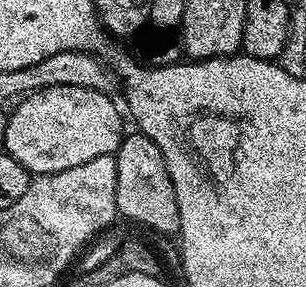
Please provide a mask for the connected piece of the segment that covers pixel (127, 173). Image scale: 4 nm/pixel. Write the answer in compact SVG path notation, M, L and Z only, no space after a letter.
M140 133L126 134L117 146L117 176L115 177L115 201L118 216L133 223L142 223L161 235L176 236L181 229L179 205L167 165L159 145Z

